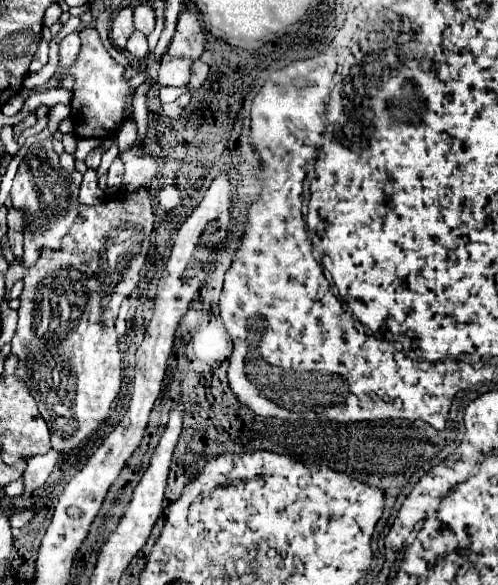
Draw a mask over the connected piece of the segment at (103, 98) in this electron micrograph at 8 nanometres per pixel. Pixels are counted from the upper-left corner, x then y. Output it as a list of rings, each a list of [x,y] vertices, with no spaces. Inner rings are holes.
[[[86,27],[86,29],[82,29],[80,31],[80,39],[82,39],[82,47],[80,47],[80,53],[78,53],[78,57],[76,57],[76,61],[72,63],[72,67],[64,67],[62,69],[62,75],[60,75],[60,80],[62,77],[68,77],[68,75],[72,75],[74,79],[76,79],[76,83],[74,83],[74,97],[72,97],[72,119],[76,119],[74,121],[74,135],[78,137],[78,139],[90,139],[90,137],[112,137],[116,131],[118,131],[118,127],[122,125],[122,121],[126,121],[126,119],[132,119],[132,101],[134,101],[134,89],[130,87],[130,81],[128,79],[124,79],[124,73],[126,73],[126,67],[124,65],[120,65],[120,63],[116,63],[112,57],[110,57],[110,53],[108,53],[108,49],[104,47],[104,43],[102,43],[102,39],[98,37],[98,31],[94,29],[94,27]]]

